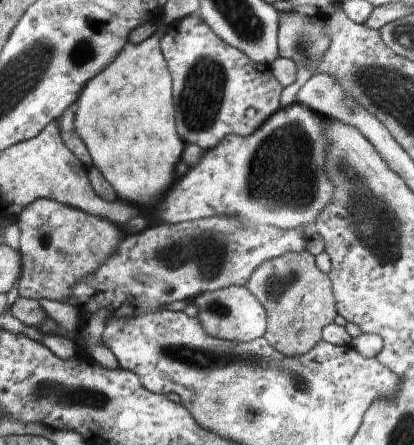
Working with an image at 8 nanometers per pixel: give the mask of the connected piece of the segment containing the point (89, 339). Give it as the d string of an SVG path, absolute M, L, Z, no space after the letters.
M99 311L94 315L86 317L86 326L77 338L77 348L83 353L88 354L98 364L107 369L120 368L118 359L114 353L106 346L102 338L104 332L107 313Z

